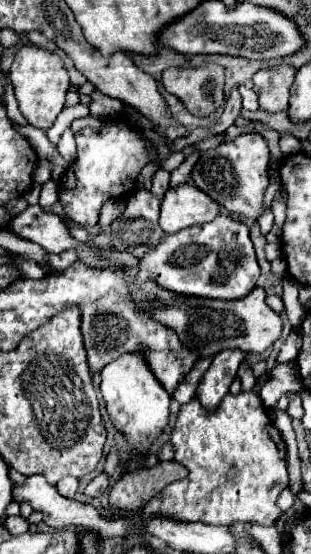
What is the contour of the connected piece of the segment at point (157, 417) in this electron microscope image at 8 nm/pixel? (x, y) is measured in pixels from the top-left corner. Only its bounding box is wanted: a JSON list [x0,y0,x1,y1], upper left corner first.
[101,351,169,471]

